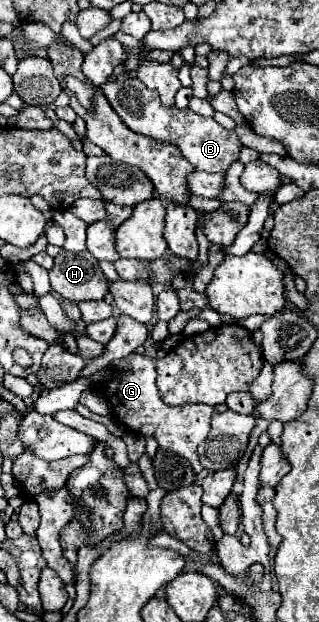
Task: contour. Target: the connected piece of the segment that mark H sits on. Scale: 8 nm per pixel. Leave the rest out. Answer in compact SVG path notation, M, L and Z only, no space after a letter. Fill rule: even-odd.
M62 250L50 270L50 284L56 294L74 302L102 300L108 292L108 282L88 250L80 254Z

